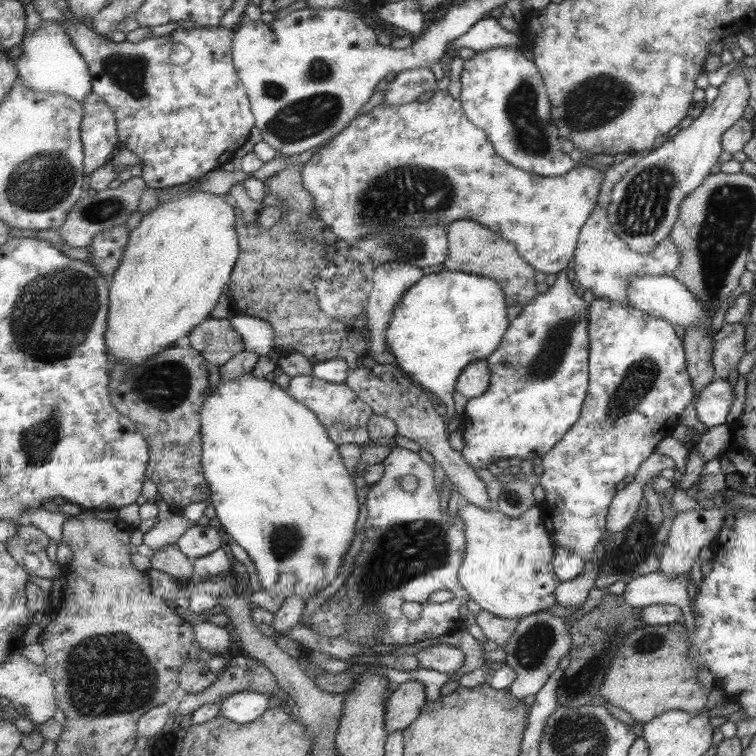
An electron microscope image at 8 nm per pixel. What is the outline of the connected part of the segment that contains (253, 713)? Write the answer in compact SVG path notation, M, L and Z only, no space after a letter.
M258 691L238 692L221 703L220 715L238 724L248 724L262 717L269 709L268 706L269 695Z

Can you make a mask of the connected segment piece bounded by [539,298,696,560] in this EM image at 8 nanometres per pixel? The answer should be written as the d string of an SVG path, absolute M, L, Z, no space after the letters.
M599 298L594 299L589 304L589 396L585 398L584 410L581 413L580 420L565 434L563 440L558 445L554 445L554 448L542 457L544 472L542 476L539 475L540 486L545 490L544 507L542 507L541 511L544 515L546 530L549 530L550 538L553 538L556 548L564 547L565 549L570 549L584 560L592 558L594 546L605 537L608 509L618 492L616 485L622 481L629 481L636 476L636 472L640 470L642 462L645 462L652 456L656 444L667 436L672 436L676 426L678 426L680 412L688 404L696 401L695 395L691 374L688 371L683 340L676 335L676 331L674 331L673 326L668 321L648 315L646 311L640 310L630 302L623 303Z

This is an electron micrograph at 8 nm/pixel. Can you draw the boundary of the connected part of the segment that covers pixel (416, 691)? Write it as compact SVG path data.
M420 681L398 684L387 699L385 725L389 734L412 725L426 703L426 689Z

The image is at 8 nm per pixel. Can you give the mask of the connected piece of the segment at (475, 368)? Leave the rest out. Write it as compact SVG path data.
M488 358L473 360L462 369L461 376L457 378L456 390L470 400L484 394L491 380L492 371L489 369Z

